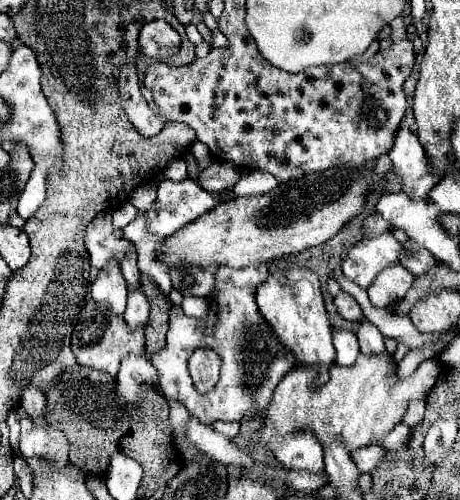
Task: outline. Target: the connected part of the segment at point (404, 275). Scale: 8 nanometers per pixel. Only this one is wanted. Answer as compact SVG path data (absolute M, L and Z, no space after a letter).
M399 263L389 265L387 269L383 269L383 273L379 273L379 277L375 277L371 287L367 289L371 303L375 307L395 311L395 305L403 301L407 289L413 285L413 279L415 277Z

